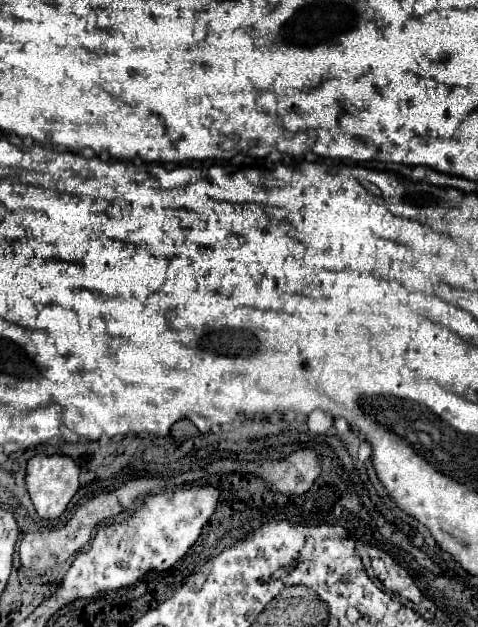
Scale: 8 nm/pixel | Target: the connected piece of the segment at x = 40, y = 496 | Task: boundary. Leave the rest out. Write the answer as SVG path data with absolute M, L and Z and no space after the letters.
M39 454L27 462L25 482L37 514L45 520L55 520L65 512L67 504L79 490L79 466L73 462L73 458L67 458L61 454L53 454L53 456Z

